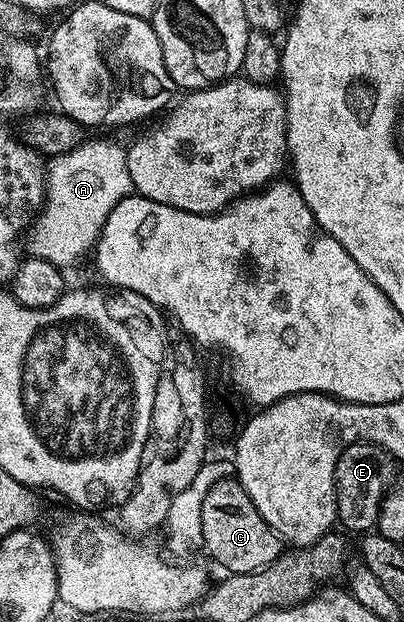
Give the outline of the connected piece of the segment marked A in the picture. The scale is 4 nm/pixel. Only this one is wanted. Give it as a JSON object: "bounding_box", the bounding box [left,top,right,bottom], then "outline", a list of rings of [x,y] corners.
{"bounding_box":[26,139,132,269],"outline":[[[95,139],[92,143],[90,141],[80,143],[69,153],[54,156],[45,167],[45,202],[26,236],[26,250],[28,247],[31,250],[28,252],[34,258],[49,261],[60,269],[68,269],[67,267],[73,266],[74,263],[81,262],[86,255],[88,258],[89,252],[98,243],[109,213],[113,213],[119,202],[128,198],[132,191],[127,147],[124,144],[110,143],[107,139]]]}

